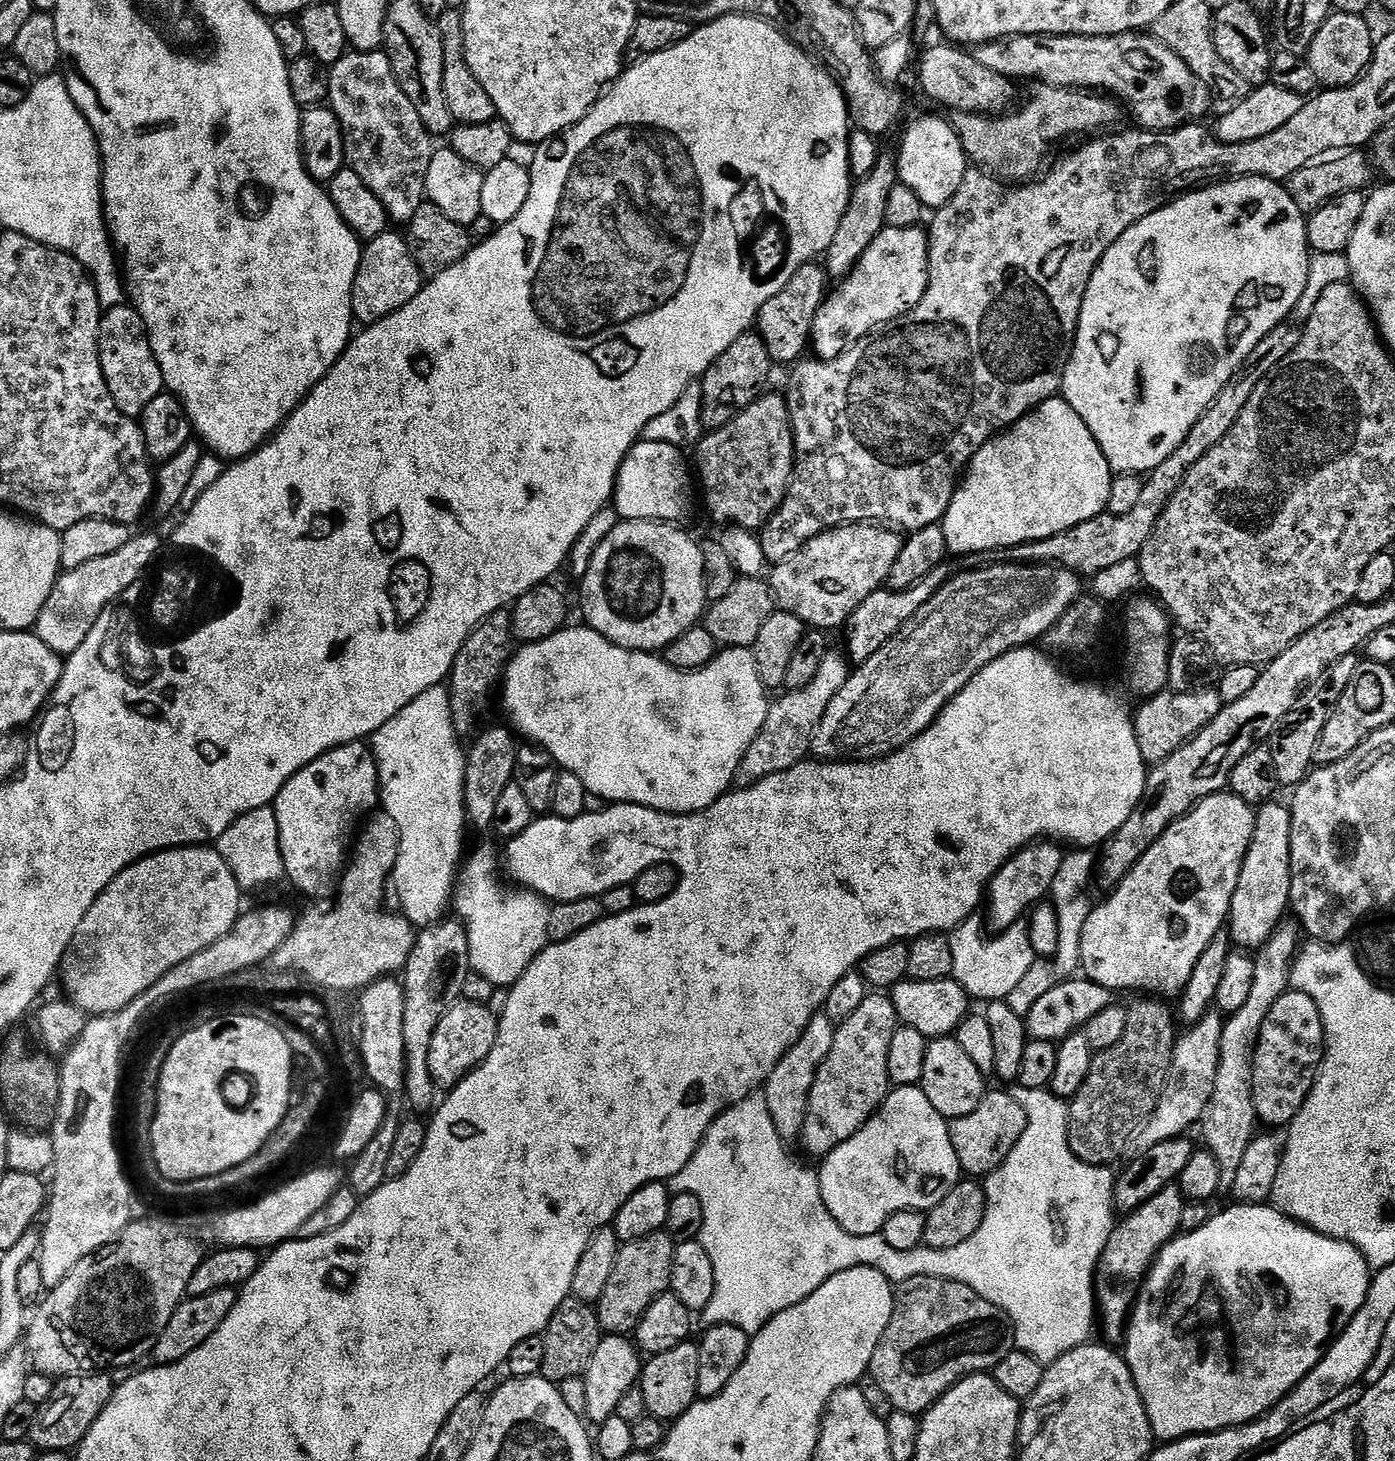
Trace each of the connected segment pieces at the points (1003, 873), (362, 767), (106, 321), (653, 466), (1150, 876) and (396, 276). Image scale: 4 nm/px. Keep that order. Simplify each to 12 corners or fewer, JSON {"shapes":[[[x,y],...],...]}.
{"shapes":[[[1061,845],[1019,848],[986,885],[987,931],[1021,923],[1051,893]],[[367,743],[298,770],[274,801],[287,883],[335,897],[380,775]],[[135,307],[100,318],[100,365],[122,414],[165,391]],[[641,439],[613,488],[621,519],[684,522],[694,476],[675,444]],[[1227,790],[1093,907],[1083,975],[1179,997],[1255,821]],[[395,231],[367,241],[352,291],[365,326],[420,295],[420,267]]]}

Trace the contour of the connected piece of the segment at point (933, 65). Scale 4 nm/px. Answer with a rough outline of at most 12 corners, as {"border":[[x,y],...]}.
{"border":[[948,42],[919,55],[925,94],[954,112],[1003,113],[1010,79]]}

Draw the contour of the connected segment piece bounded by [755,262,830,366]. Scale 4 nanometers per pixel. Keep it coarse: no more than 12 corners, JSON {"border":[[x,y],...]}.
{"border":[[816,262],[762,306],[755,327],[773,365],[809,351],[830,291]]}

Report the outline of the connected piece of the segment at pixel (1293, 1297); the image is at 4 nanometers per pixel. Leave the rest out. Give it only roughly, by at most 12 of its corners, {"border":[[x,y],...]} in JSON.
{"border":[[1233,1203],[1152,1261],[1152,1435],[1253,1424],[1368,1297],[1350,1242]]}

